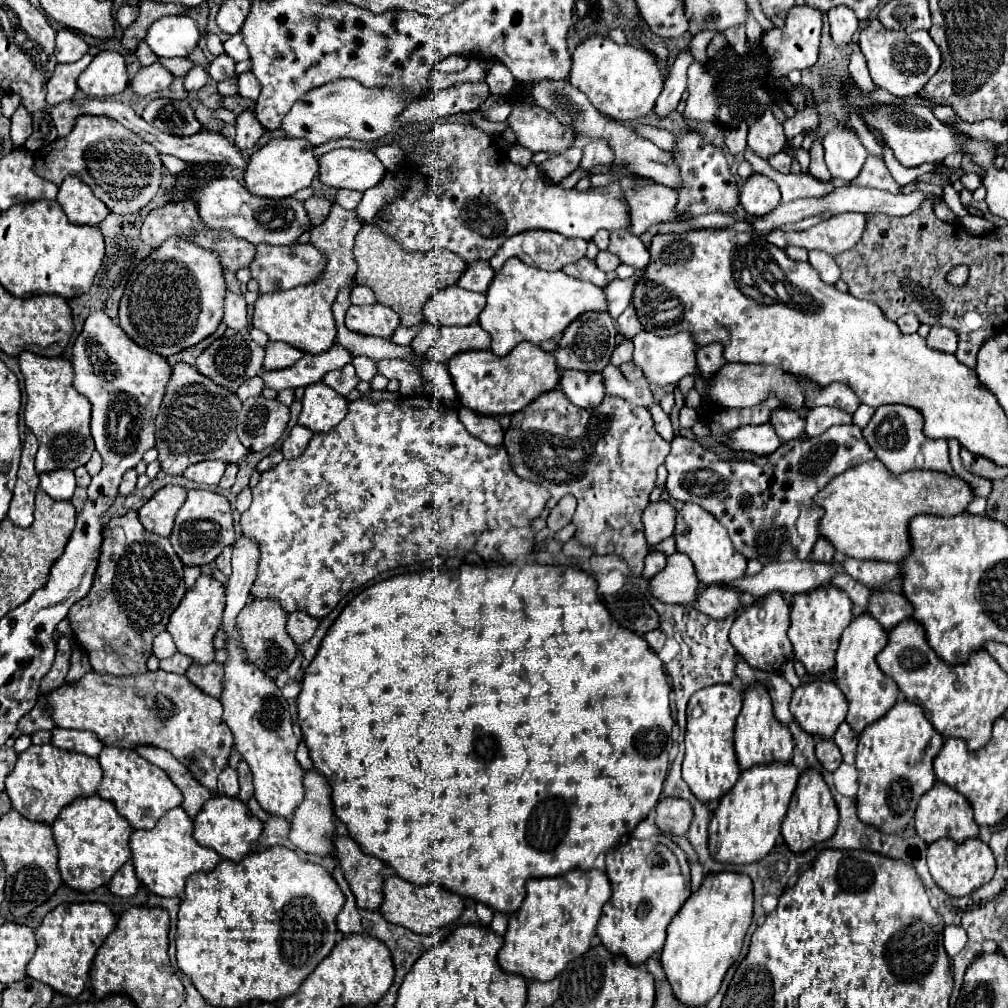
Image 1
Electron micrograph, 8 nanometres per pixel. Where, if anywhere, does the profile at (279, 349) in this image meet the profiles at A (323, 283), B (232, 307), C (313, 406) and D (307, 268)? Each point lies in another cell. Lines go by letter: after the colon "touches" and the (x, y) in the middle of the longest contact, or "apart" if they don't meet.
A: touches (288, 344)
B: apart
C: apart
D: apart

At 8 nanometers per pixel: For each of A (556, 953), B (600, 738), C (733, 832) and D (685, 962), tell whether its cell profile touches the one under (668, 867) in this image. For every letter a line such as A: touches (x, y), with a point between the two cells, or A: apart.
A: touches (607, 899)
B: touches (611, 848)
C: apart
D: touches (671, 921)

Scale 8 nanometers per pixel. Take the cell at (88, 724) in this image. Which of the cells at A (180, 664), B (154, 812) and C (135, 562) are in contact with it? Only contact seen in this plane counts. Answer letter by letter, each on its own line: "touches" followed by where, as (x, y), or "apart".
A: touches (170, 672)
B: touches (119, 747)
C: touches (117, 675)

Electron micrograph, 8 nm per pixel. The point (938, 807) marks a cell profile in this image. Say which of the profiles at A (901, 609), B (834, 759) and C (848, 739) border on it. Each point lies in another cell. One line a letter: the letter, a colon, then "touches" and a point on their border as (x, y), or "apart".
A: apart
B: apart
C: apart

